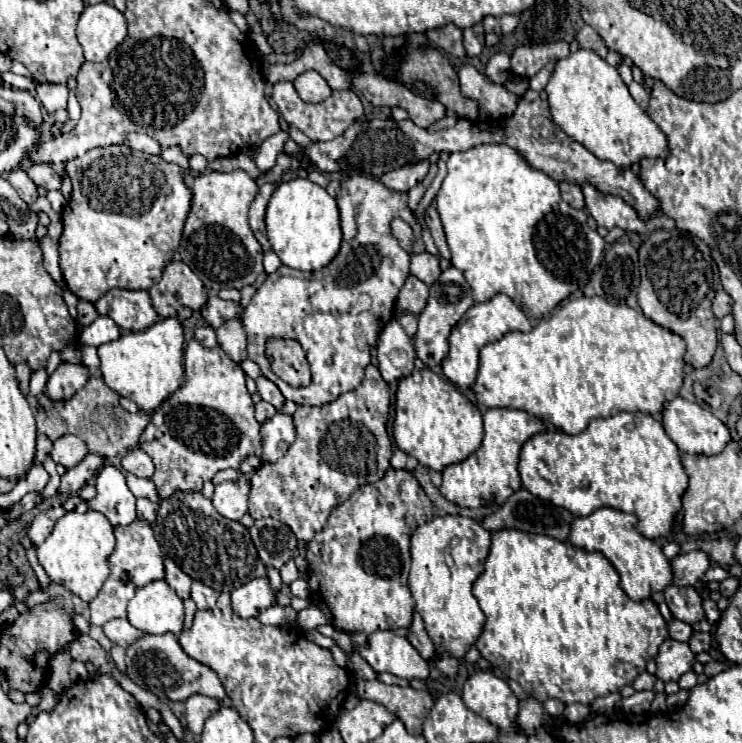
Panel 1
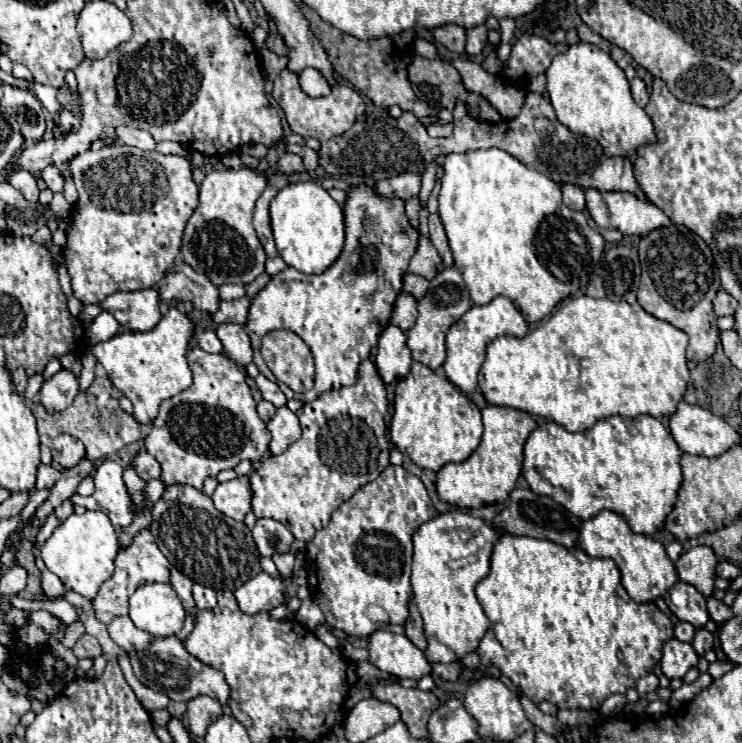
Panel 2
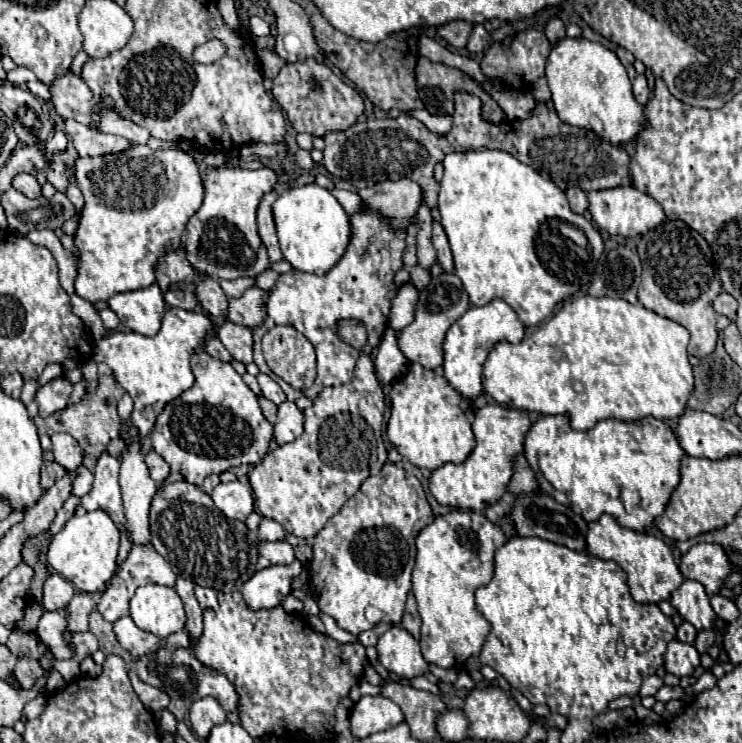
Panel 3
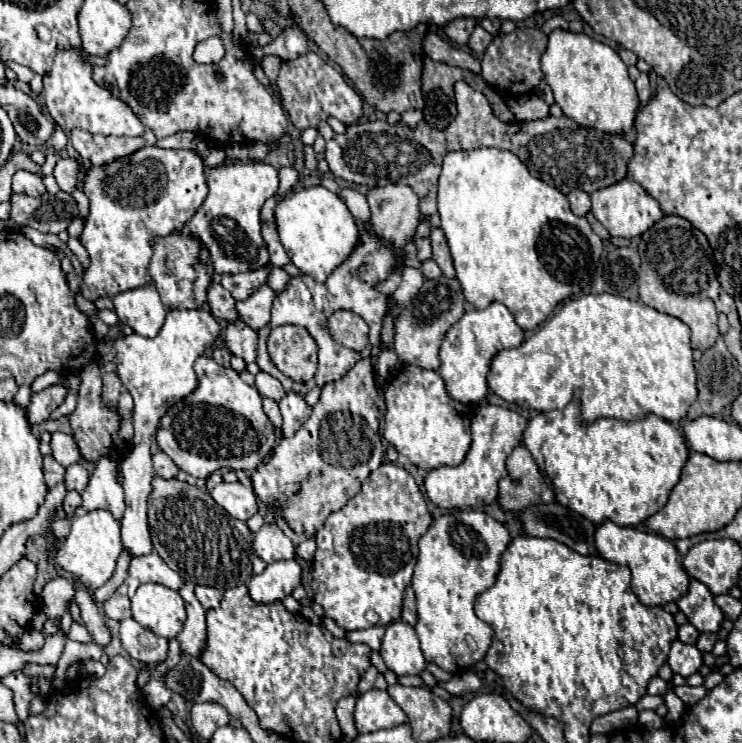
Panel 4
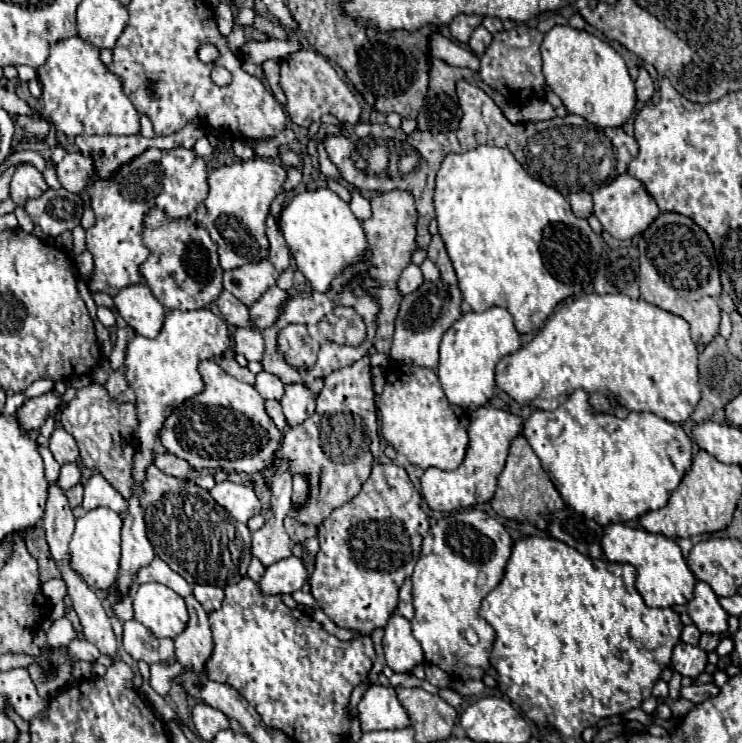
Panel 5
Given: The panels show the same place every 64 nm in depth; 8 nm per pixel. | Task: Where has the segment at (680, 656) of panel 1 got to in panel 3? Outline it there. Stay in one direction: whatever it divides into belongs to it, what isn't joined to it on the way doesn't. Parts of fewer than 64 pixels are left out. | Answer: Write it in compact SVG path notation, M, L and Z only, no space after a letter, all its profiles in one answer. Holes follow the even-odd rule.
M672 640L666 650L666 670L676 676L692 676L694 670L700 666L700 654L692 644Z

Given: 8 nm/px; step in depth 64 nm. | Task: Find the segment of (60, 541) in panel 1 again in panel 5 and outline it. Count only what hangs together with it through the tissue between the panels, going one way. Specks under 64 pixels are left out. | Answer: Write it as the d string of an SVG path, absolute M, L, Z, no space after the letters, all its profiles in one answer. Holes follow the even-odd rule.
M110 508L90 510L86 516L76 520L76 530L70 542L70 554L72 554L70 564L92 590L108 590L118 578L120 542L122 542L120 530L122 530L122 518Z

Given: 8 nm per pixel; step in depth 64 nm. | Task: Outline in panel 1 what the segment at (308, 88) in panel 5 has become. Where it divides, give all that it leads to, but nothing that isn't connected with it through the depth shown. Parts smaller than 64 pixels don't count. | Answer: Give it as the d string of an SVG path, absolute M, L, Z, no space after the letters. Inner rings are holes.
M276 82L274 84L274 92L272 92L272 100L276 102L280 114L284 116L284 120L292 126L298 128L300 132L304 132L306 136L310 136L314 142L320 140L334 140L336 136L344 134L344 130L356 122L362 116L362 102L358 98L358 94L354 90L334 90L324 102L318 104L308 104L304 102L298 94L292 82Z

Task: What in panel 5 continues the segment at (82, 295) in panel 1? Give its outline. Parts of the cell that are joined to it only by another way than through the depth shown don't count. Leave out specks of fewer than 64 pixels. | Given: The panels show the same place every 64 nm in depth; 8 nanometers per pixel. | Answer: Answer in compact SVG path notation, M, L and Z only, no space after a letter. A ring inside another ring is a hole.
M150 148L142 156L124 164L110 180L96 178L88 186L96 224L86 230L86 244L94 256L94 274L90 278L90 292L106 292L116 296L124 286L142 282L138 266L148 258L148 250L142 244L144 214L156 204L168 218L188 218L196 206L208 196L208 172L206 162L194 154L194 150L174 148L158 150Z

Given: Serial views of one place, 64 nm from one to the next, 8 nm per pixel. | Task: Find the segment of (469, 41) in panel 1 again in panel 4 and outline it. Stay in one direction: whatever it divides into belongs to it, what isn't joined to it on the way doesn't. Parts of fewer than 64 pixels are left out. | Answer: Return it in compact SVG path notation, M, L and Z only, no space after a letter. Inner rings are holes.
M480 24L474 28L474 32L472 32L472 36L470 36L470 42L468 42L468 48L472 50L472 54L474 56L482 56L484 54L484 50L488 48L488 44L492 42L492 34L488 34Z

